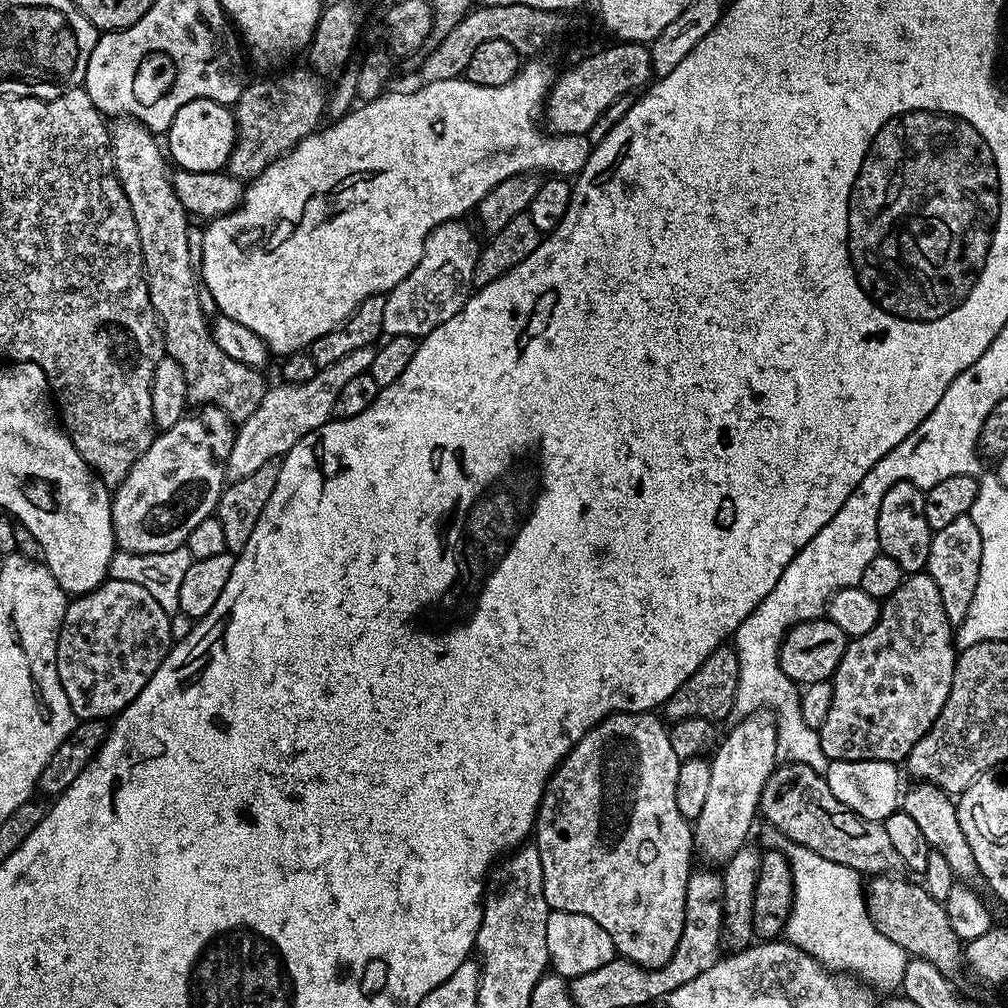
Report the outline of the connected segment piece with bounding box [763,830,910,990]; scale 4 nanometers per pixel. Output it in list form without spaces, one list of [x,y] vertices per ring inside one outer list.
[[[768,830],[764,842],[765,847],[781,849],[791,868],[794,895],[792,910],[783,930],[786,940],[836,973],[855,974],[865,985],[876,990],[899,989],[904,982],[910,955],[872,925],[861,873],[832,862],[830,858],[822,858],[822,854],[814,854],[774,830]]]

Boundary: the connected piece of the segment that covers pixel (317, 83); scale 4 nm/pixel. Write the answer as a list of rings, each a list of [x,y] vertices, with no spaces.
[[[304,68],[284,72],[273,80],[253,79],[244,85],[234,105],[236,141],[226,165],[229,176],[245,182],[255,180],[266,166],[285,156],[293,146],[302,142],[302,138],[321,127],[324,103],[328,100],[324,93],[325,81],[317,73]]]

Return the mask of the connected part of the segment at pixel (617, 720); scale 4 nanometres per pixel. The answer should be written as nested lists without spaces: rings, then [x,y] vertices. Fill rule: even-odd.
[[[655,711],[650,712],[615,712],[598,722],[581,740],[566,754],[566,758],[556,767],[548,786],[544,800],[540,804],[540,813],[536,816],[534,829],[534,847],[542,858],[544,871],[544,897],[549,909],[554,912],[573,912],[586,914],[586,918],[594,918],[610,934],[617,953],[625,960],[632,960],[643,968],[661,968],[674,958],[678,938],[682,938],[684,911],[686,910],[686,894],[688,878],[694,871],[694,828],[689,820],[682,818],[682,810],[678,810],[678,770],[680,759],[674,754],[674,746],[670,746],[668,728],[665,721]]]

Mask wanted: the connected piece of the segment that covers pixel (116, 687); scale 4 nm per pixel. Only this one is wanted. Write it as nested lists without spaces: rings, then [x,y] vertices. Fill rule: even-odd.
[[[111,578],[104,581],[85,596],[77,596],[72,605],[64,612],[60,620],[60,628],[56,632],[56,669],[62,682],[62,690],[66,690],[66,698],[70,698],[70,710],[81,720],[103,720],[115,717],[154,678],[154,670],[168,656],[168,649],[174,641],[171,636],[169,613],[154,602],[154,598],[142,586],[135,582],[122,582]]]

